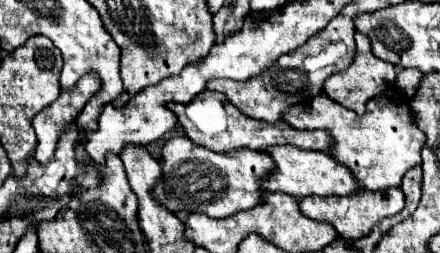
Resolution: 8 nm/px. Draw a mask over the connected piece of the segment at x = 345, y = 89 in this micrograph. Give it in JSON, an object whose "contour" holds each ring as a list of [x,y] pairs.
{"contour":[[[355,32],[355,44],[357,44],[357,52],[355,52],[355,60],[349,68],[329,76],[323,84],[323,92],[339,102],[341,106],[345,106],[347,110],[353,110],[357,114],[365,112],[365,104],[369,98],[373,98],[375,94],[383,94],[385,90],[389,90],[393,86],[393,80],[395,80],[395,66],[385,62],[385,60],[379,60],[373,56],[371,52],[371,42],[365,34],[361,32]]]}

